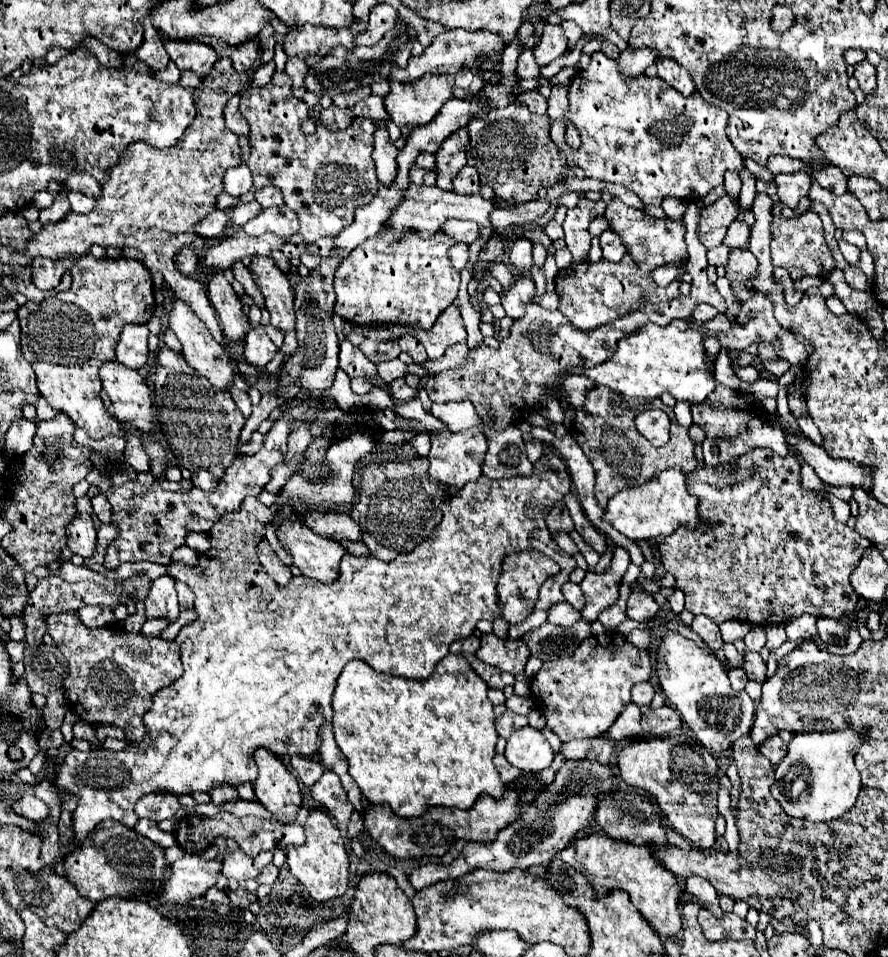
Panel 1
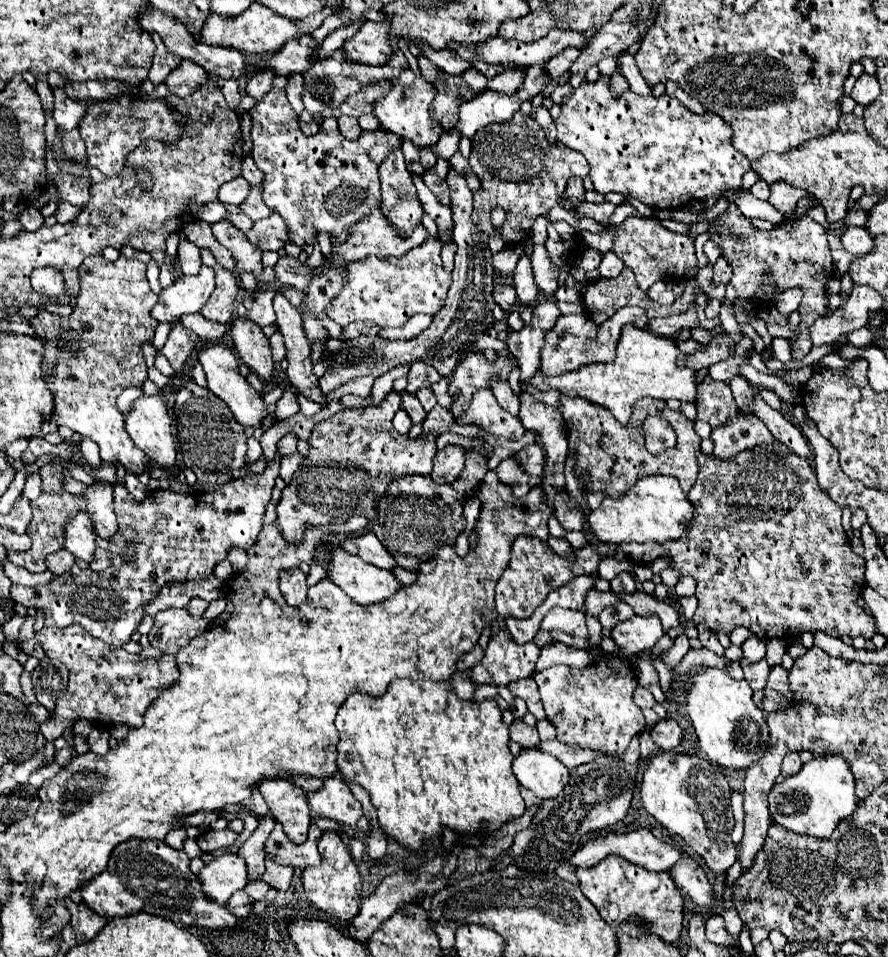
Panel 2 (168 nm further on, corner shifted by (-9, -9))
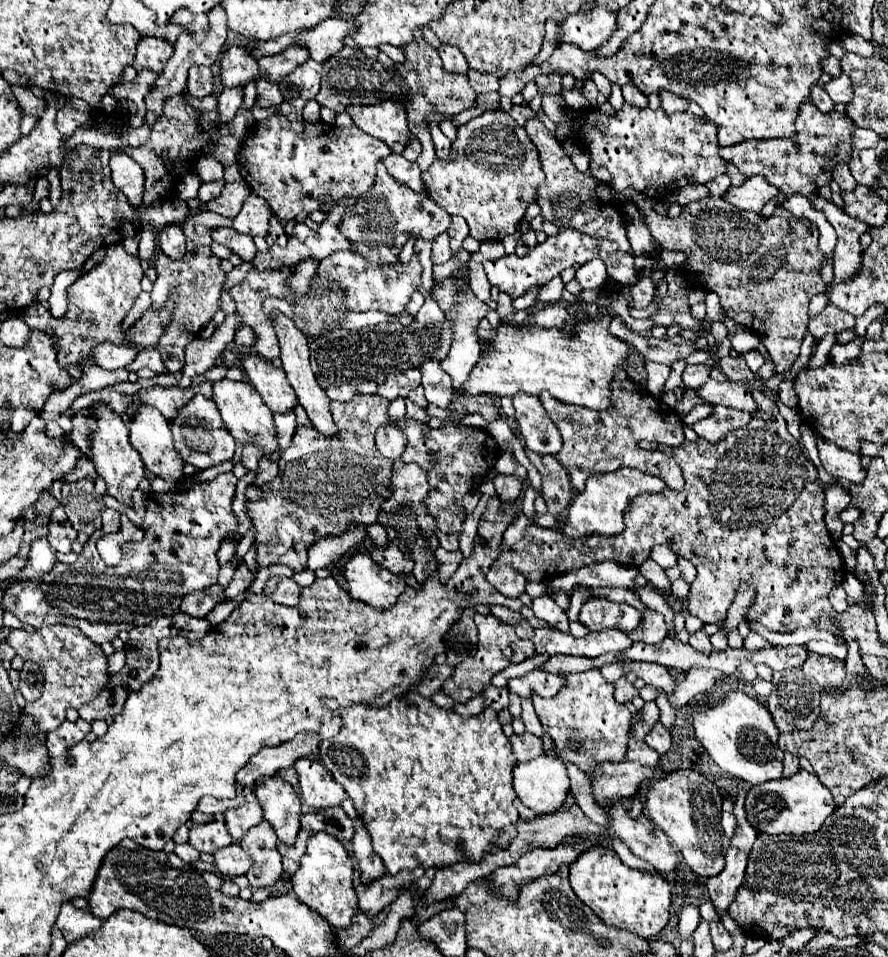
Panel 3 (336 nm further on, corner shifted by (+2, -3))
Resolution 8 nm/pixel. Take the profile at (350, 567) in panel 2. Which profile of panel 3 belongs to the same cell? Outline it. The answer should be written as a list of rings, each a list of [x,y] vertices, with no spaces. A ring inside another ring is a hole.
[[[353,555],[345,565],[349,595],[375,609],[389,609],[405,591],[405,577],[377,565],[369,555]]]

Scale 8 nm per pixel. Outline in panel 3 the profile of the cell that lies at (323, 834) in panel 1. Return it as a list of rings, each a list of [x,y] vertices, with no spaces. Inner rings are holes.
[[[317,833],[313,835],[313,839],[309,839],[307,851],[301,857],[301,867],[291,877],[291,885],[297,899],[309,909],[317,911],[333,929],[349,927],[351,919],[359,913],[357,895],[353,889],[353,865],[343,845],[331,835]]]

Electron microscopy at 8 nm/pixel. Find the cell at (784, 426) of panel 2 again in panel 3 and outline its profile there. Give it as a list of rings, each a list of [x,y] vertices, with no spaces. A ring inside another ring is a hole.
[[[709,379],[697,389],[697,395],[711,405],[725,405],[725,407],[733,407],[749,413],[757,409],[757,403],[753,401],[747,383],[735,383],[735,381],[719,383],[715,379]]]

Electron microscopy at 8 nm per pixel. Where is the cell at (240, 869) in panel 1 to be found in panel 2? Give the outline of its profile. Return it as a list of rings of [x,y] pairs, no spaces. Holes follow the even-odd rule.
[[[264,815],[260,817],[260,825],[258,829],[250,835],[250,839],[238,849],[238,855],[246,861],[246,867],[248,867],[248,881],[256,881],[262,877],[264,873],[264,843],[274,827],[274,817],[272,815]]]

